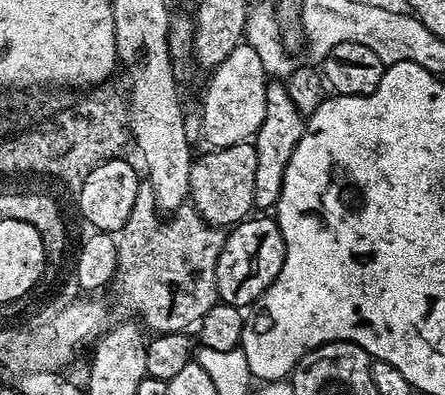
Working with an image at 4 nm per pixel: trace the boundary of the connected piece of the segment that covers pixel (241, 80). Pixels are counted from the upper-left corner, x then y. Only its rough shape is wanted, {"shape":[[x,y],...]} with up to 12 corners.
{"shape":[[241,43],[209,73],[202,140],[253,141],[268,77]]}

